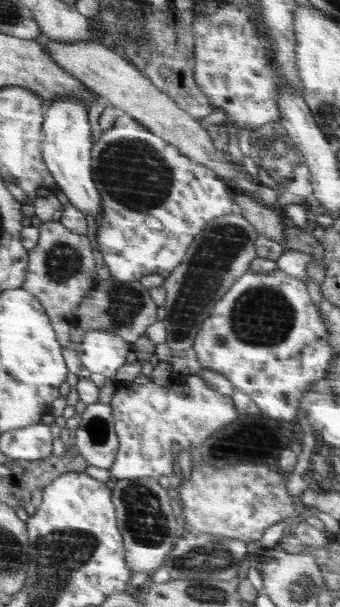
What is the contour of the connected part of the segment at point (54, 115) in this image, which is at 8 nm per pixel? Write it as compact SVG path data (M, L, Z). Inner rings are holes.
M69 95L59 96L47 108L47 124L42 124L42 127L42 132L47 132L47 152L42 152L42 158L47 160L47 169L58 181L58 190L67 196L69 205L75 206L81 214L101 220L104 206L101 192L94 178L91 178L91 148L94 146L84 102Z

